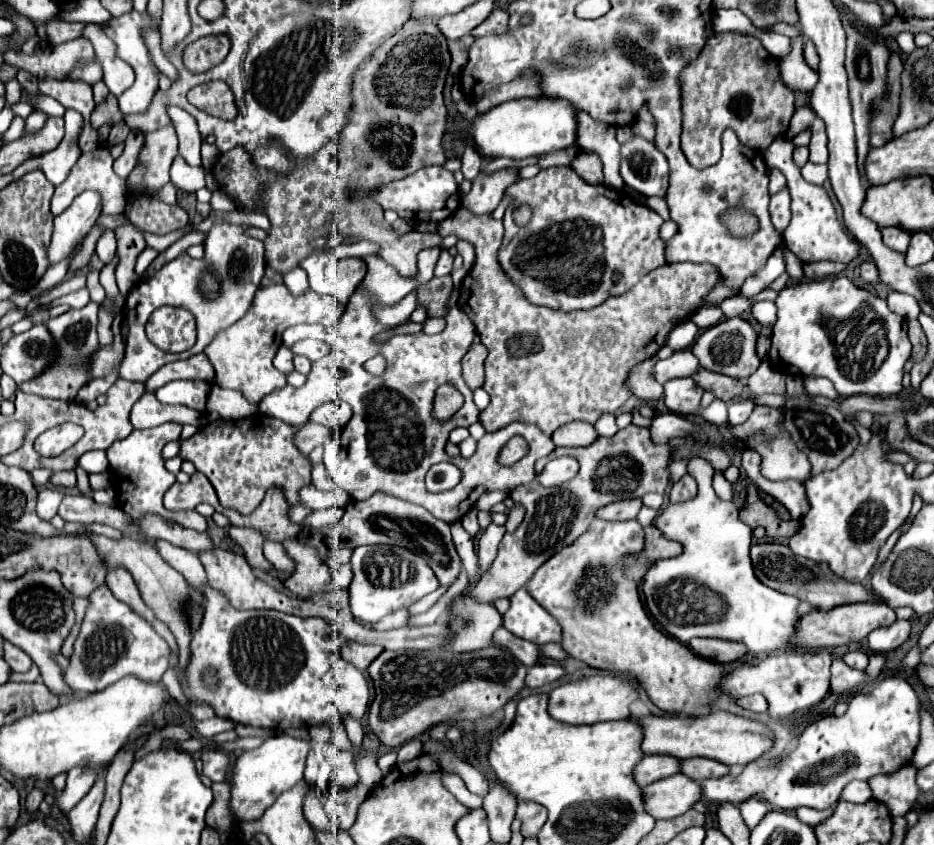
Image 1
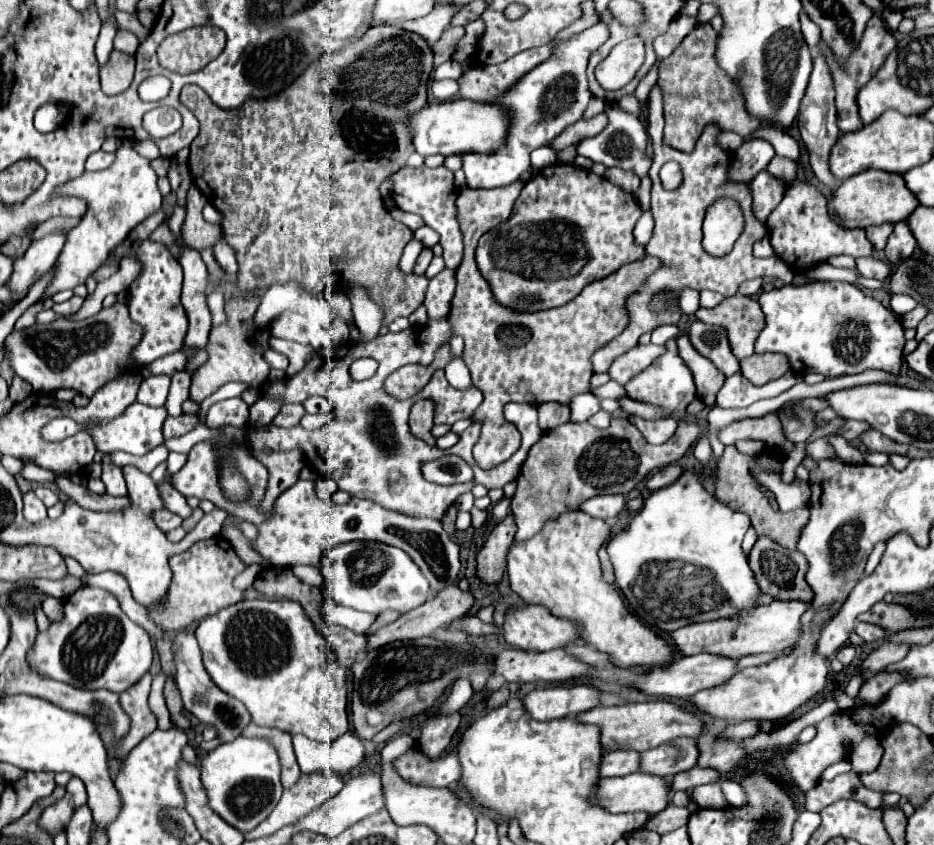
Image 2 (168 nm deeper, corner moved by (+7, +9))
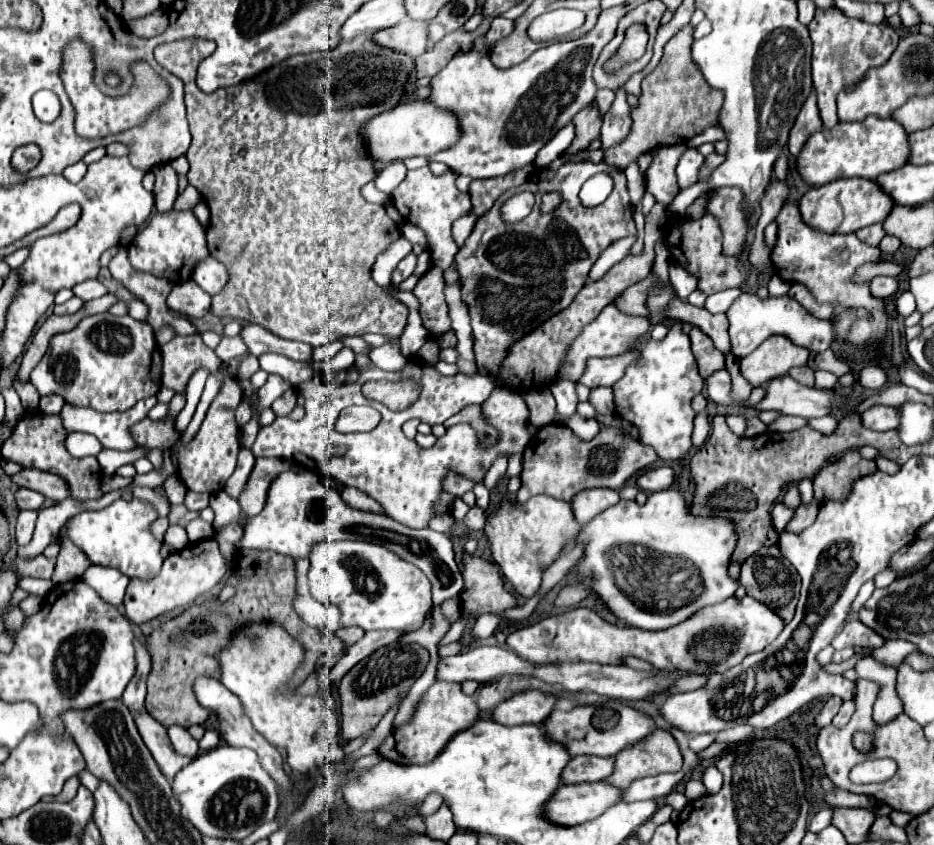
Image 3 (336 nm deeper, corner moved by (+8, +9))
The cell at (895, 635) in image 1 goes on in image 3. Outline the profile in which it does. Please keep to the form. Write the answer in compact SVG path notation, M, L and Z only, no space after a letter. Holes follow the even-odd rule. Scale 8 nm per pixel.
M852 619L836 635L836 639L832 641L832 647L838 651L844 647L882 647L884 643L886 641L876 631L866 627L860 619Z

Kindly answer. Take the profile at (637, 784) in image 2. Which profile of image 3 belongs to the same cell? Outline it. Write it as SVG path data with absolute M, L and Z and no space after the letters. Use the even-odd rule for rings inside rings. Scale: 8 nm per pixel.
M578 783L578 785L560 785L552 793L552 799L544 803L544 817L550 823L572 827L584 821L596 819L608 807L620 801L622 791L608 783Z

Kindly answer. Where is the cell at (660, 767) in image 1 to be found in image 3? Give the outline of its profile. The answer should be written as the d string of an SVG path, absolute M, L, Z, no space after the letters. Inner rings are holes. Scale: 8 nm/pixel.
M580 755L572 757L562 771L562 783L584 783L584 781L600 781L614 771L614 761L604 757Z

